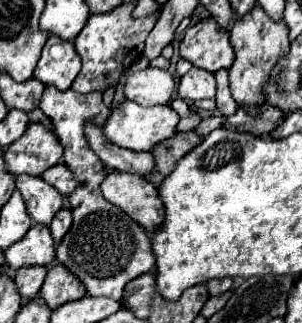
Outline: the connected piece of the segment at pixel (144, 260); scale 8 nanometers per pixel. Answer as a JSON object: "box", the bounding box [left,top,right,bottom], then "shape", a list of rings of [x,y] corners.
{"box":[40,85,154,301],"shape":[[[46,85],[40,101],[40,109],[52,119],[54,133],[58,135],[64,147],[64,163],[74,173],[78,187],[68,197],[72,207],[72,227],[56,245],[56,261],[74,273],[86,287],[86,295],[92,297],[110,297],[120,301],[124,285],[148,271],[154,269],[154,255],[150,247],[150,235],[116,205],[108,203],[100,193],[100,183],[104,179],[104,163],[88,147],[82,127],[86,121],[102,125],[110,107],[104,105],[102,93],[76,93],[72,89],[58,91],[52,85]]]}

